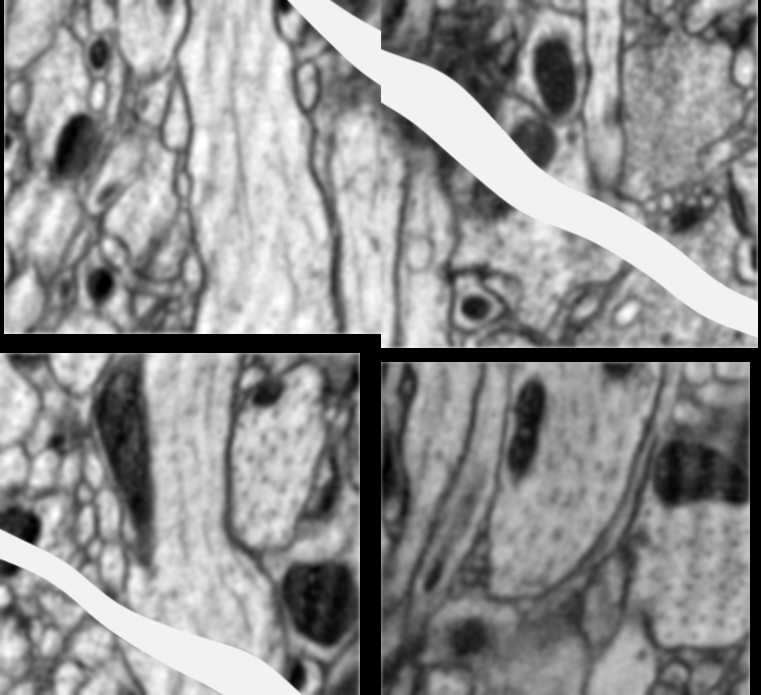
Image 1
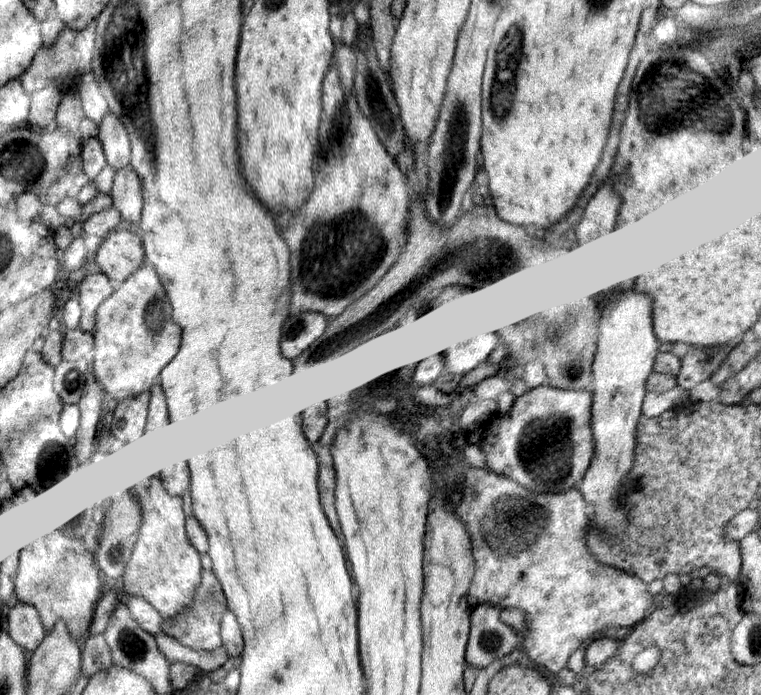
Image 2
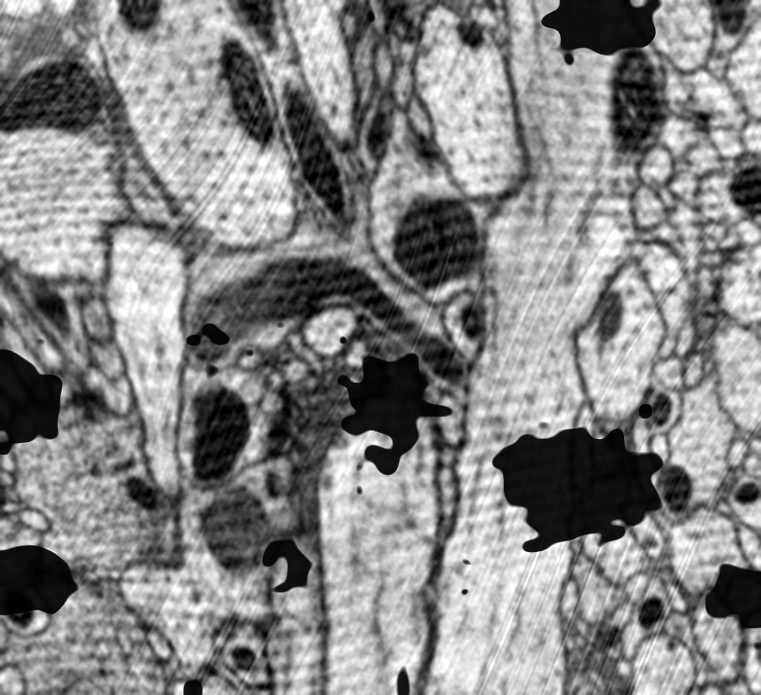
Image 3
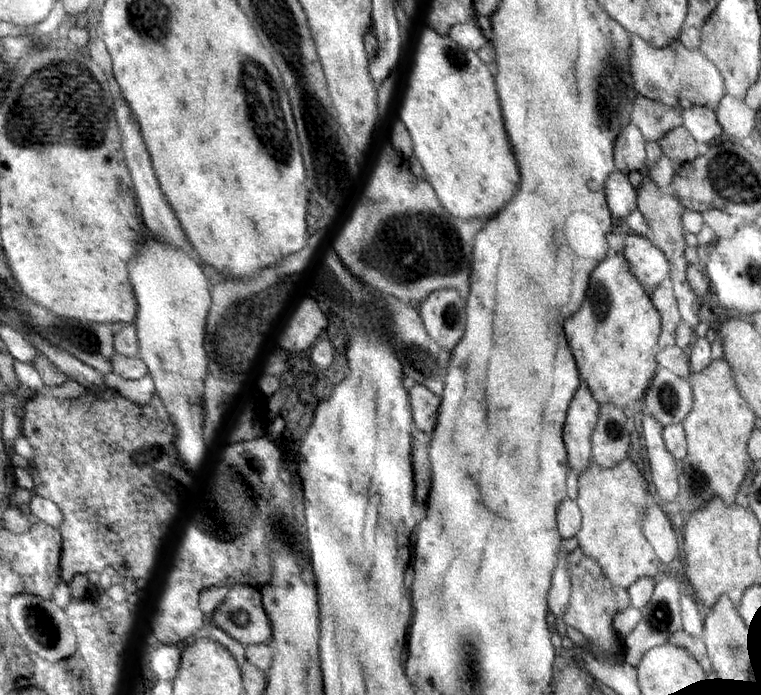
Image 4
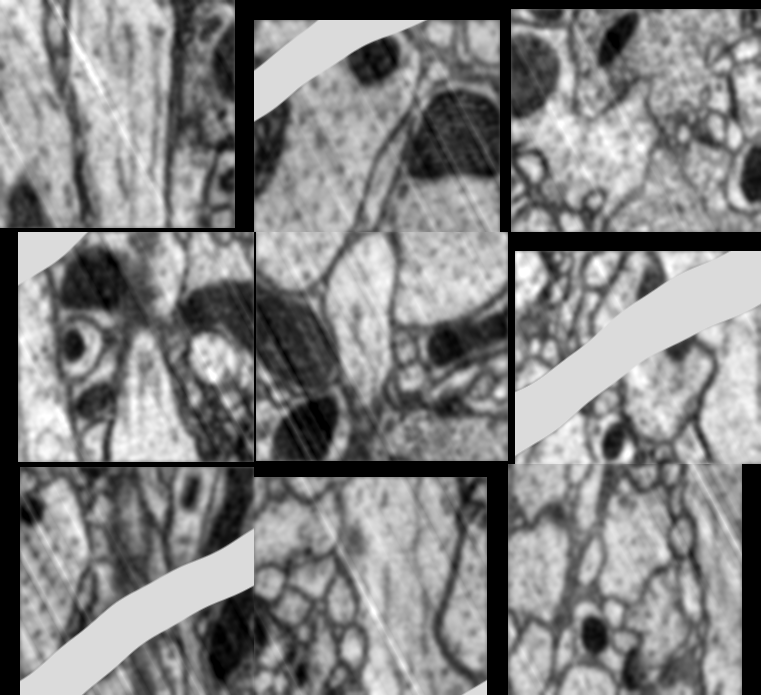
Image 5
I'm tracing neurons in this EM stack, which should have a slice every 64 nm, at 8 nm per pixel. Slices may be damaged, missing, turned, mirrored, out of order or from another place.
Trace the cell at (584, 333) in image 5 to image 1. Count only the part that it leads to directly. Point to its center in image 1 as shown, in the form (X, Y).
(69, 678)

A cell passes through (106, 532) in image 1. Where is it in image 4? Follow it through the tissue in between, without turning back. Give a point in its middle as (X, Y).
(629, 148)

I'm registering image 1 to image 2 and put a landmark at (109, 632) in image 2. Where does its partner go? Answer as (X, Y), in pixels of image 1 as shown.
(77, 267)

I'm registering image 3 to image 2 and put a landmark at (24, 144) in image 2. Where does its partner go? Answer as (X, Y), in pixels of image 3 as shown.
(748, 178)

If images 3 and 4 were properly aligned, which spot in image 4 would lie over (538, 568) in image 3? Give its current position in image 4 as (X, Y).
(520, 565)

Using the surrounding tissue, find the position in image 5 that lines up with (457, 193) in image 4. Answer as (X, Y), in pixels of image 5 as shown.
(41, 645)

